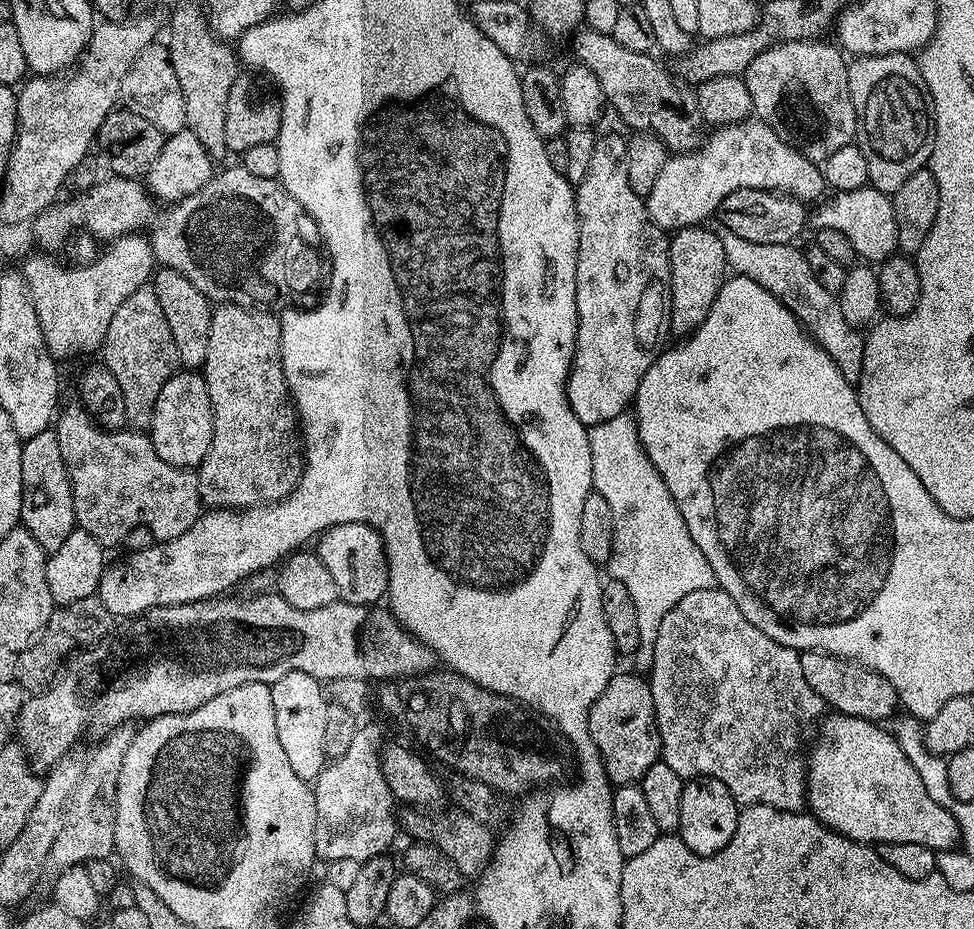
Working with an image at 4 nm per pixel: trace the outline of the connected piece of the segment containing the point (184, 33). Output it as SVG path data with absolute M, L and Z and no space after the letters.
M199 3L180 4L170 16L166 28L168 53L174 62L174 75L182 86L182 102L186 102L187 131L202 142L208 155L219 158L228 152L226 146L226 102L230 98L230 86L238 75L238 56L221 40L208 24L207 15Z

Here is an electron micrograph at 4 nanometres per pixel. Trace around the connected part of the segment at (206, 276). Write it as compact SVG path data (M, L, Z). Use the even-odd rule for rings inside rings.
M235 166L235 168L228 168L225 172L217 171L215 175L213 175L212 180L210 182L206 182L206 186L202 186L202 190L198 190L194 194L190 194L186 198L182 198L181 200L169 203L167 205L168 208L164 213L161 214L160 217L157 218L156 221L152 224L152 232L150 231L150 239L152 241L152 255L154 257L155 263L157 265L170 268L172 270L178 270L178 274L182 274L186 278L190 278L190 283L199 290L209 300L209 302L215 302L217 305L221 304L237 304L238 306L242 306L243 308L254 308L257 310L263 309L265 306L272 306L268 304L280 304L279 306L287 305L289 302L300 302L300 299L303 298L304 295L307 294L308 291L311 290L312 287L315 286L316 283L319 282L320 279L323 281L326 276L326 249L320 238L320 231L318 230L318 226L316 223L308 217L307 212L304 211L304 207L296 201L296 199L289 194L284 185L280 183L279 179L272 178L258 178L257 175L250 174L248 170L241 166Z

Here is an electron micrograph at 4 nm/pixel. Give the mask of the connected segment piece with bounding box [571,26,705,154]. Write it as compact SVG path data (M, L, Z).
M584 26L571 37L572 52L575 59L584 64L596 78L604 91L604 98L609 109L612 108L620 115L620 120L630 127L636 128L637 133L651 134L657 140L661 140L668 147L669 153L694 152L702 143L700 128L705 127L704 119L700 113L700 107L696 101L695 91L683 79L671 76L658 61L655 55L639 52L638 50L626 50L626 46L618 46L613 36L607 36L596 32L593 28Z

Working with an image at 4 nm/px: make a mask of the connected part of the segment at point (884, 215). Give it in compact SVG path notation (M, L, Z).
M868 184L858 190L842 191L825 197L809 211L808 224L813 231L841 231L854 246L857 257L872 264L883 263L897 251L897 220L894 218L891 197Z

